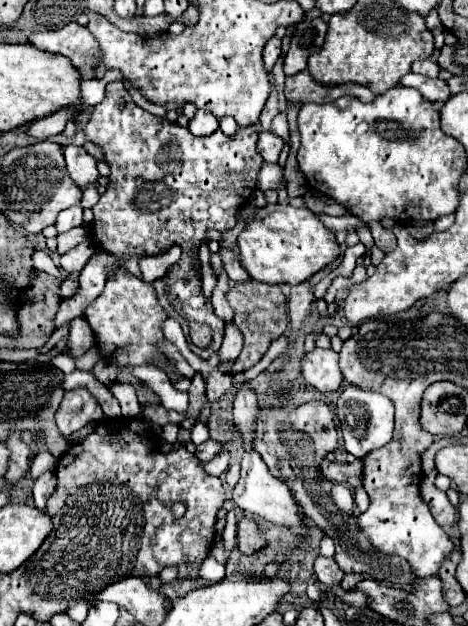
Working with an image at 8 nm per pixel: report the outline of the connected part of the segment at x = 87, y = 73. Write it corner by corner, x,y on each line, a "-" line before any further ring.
71,22
59,30
33,32
29,34
29,44
51,54
67,56
79,70
83,80
93,78
93,62
97,62
97,42
93,42
85,26

